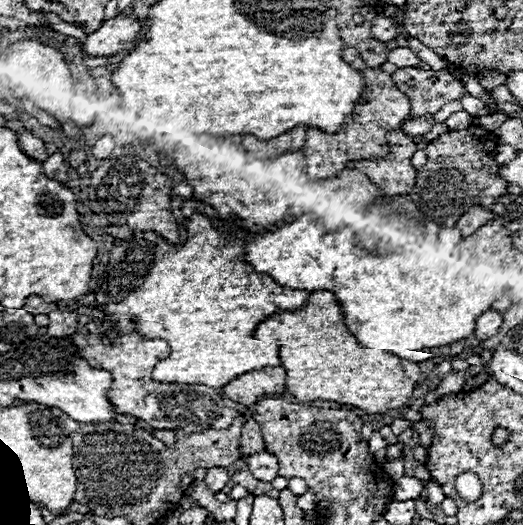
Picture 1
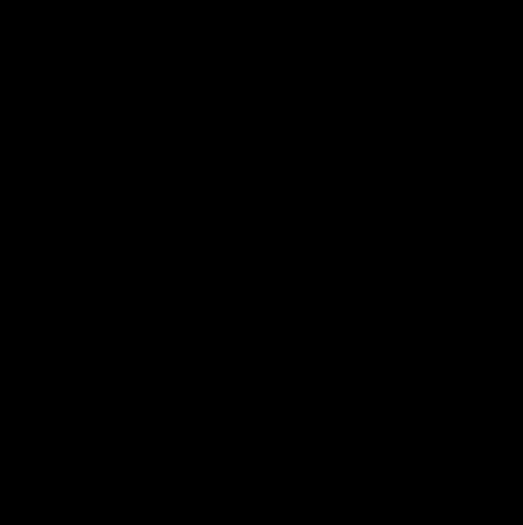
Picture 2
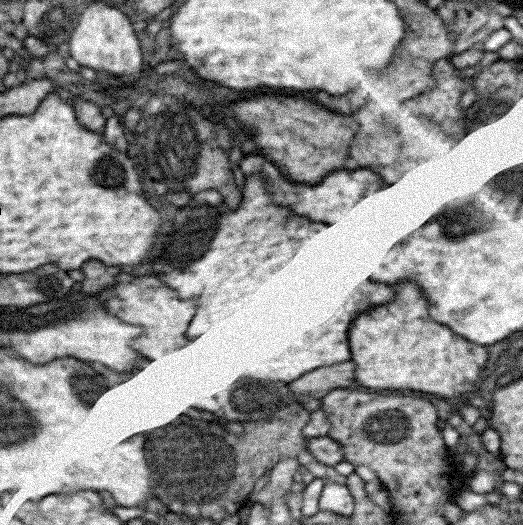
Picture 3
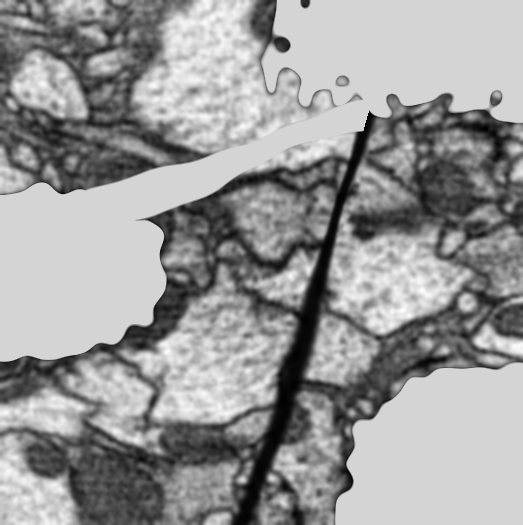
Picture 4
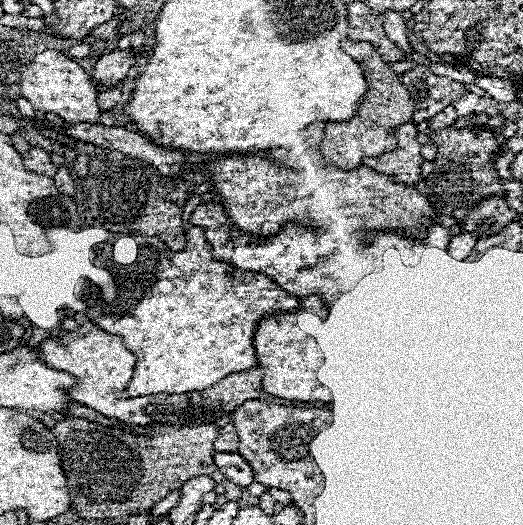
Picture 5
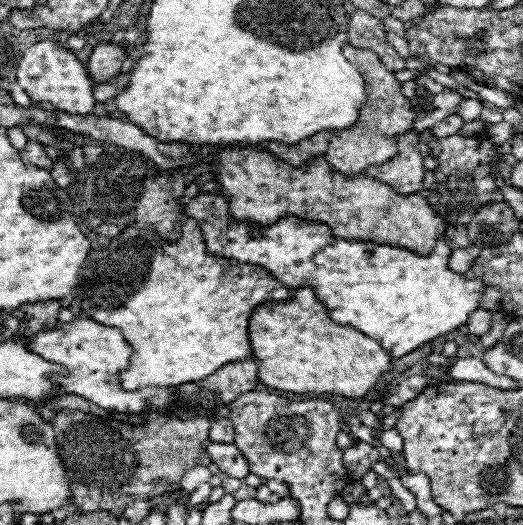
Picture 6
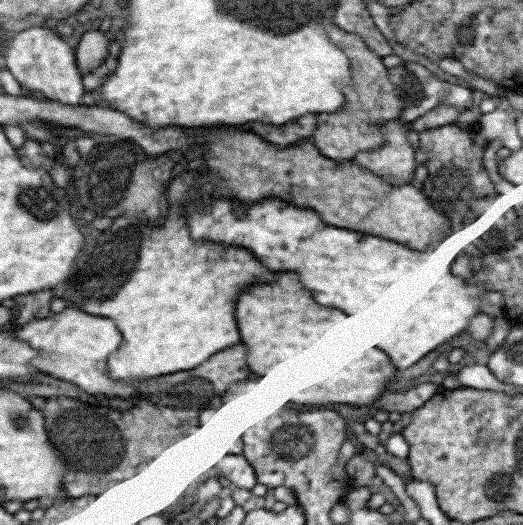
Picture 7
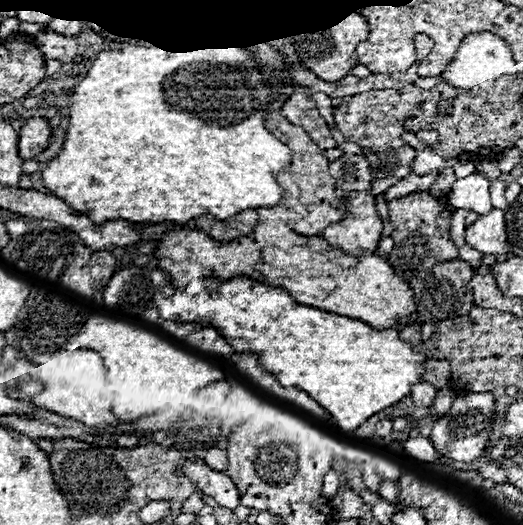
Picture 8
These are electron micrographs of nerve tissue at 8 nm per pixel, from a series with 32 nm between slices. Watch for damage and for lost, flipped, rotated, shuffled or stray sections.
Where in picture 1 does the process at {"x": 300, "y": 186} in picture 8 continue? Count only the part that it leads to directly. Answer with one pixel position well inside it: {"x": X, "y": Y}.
{"x": 385, "y": 108}

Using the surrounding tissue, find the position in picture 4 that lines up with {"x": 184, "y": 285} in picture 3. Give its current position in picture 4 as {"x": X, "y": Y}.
{"x": 144, "y": 362}

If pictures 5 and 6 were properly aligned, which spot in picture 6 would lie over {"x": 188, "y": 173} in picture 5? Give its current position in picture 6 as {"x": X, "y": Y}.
{"x": 184, "y": 164}

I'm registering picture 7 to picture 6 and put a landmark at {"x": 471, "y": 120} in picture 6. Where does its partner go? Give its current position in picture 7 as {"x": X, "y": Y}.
{"x": 463, "y": 110}

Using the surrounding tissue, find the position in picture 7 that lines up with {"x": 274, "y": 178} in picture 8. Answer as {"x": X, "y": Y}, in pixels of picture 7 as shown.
{"x": 331, "y": 83}

